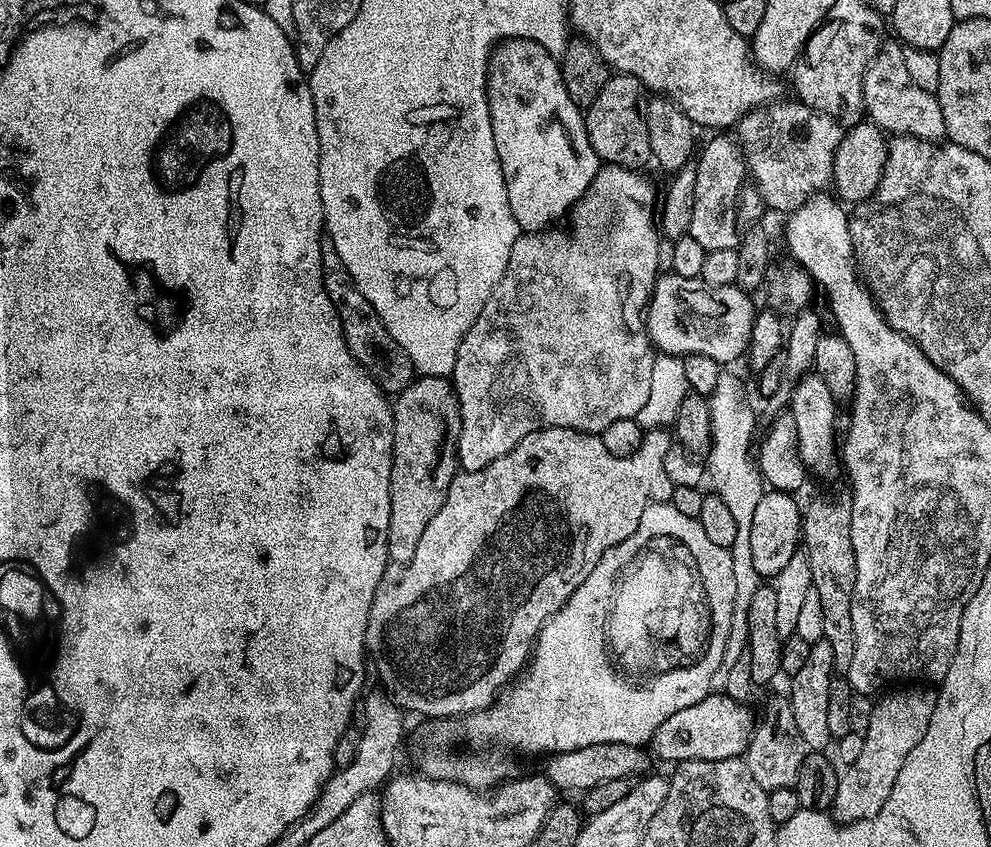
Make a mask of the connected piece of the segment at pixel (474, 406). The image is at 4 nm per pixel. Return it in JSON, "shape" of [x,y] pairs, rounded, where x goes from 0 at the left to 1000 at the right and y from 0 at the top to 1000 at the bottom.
{"shape":[[[609,194],[603,201],[603,205],[599,210],[597,218],[593,221],[593,227],[583,237],[581,244],[576,247],[575,261],[577,260],[577,270],[574,274],[561,274],[562,272],[550,272],[548,274],[534,274],[522,279],[519,286],[519,295],[515,295],[515,305],[511,309],[511,323],[507,323],[507,328],[503,333],[503,338],[498,338],[498,347],[494,347],[494,352],[490,352],[490,361],[486,361],[486,371],[482,371],[482,375],[478,380],[478,385],[466,399],[466,409],[462,409],[462,418],[458,427],[458,437],[454,445],[456,457],[460,459],[462,465],[462,475],[464,476],[464,516],[462,517],[462,527],[460,528],[460,541],[463,551],[469,557],[477,557],[478,555],[486,555],[490,550],[494,550],[494,545],[498,545],[503,541],[507,541],[507,536],[515,536],[515,531],[519,531],[519,527],[523,527],[523,522],[527,522],[527,517],[531,517],[531,512],[539,512],[548,505],[574,505],[580,510],[595,510],[604,512],[612,508],[612,503],[618,502],[620,498],[628,498],[629,496],[640,496],[644,489],[644,484],[648,484],[652,470],[656,465],[656,445],[660,437],[660,407],[658,400],[654,398],[654,380],[652,370],[655,358],[658,353],[658,341],[662,338],[662,328],[664,318],[662,318],[662,274],[664,279],[664,222],[657,217],[650,209],[649,202],[640,198],[629,198],[623,194]]]}

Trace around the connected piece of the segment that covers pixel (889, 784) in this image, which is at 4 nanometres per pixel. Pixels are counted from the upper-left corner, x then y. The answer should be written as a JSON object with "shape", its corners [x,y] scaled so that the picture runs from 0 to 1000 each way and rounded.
{"shape":[[[908,810],[893,816],[883,828],[885,831],[876,845],[876,861],[870,864],[870,890],[866,890],[866,900],[848,911],[846,933],[838,955],[847,972],[861,973],[882,966],[882,961],[894,952],[894,942],[898,942],[898,933],[902,933],[902,922],[906,919],[906,909],[910,909],[910,900],[914,900],[918,885],[922,885],[922,881],[926,881],[934,868],[938,843],[942,843],[945,819],[946,813],[940,810]]]}

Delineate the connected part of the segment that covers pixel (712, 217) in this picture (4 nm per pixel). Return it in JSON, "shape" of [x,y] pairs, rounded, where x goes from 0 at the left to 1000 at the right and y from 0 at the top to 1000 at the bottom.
{"shape":[[[735,158],[719,161],[723,161],[719,165],[714,165],[711,170],[709,166],[700,189],[700,243],[694,268],[694,277],[699,279],[714,298],[746,294],[749,268],[747,269],[747,236],[743,230],[748,227],[749,217],[754,218],[757,213],[755,194],[746,169]]]}

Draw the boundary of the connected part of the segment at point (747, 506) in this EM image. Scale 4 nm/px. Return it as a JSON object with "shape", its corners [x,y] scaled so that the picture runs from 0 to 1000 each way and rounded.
{"shape":[[[735,437],[728,438],[725,452],[714,469],[717,496],[718,527],[712,536],[712,557],[719,582],[727,588],[740,608],[745,619],[745,635],[741,635],[741,645],[736,648],[741,674],[741,720],[735,740],[733,767],[731,769],[730,787],[737,789],[753,773],[755,763],[755,721],[757,706],[761,697],[769,693],[769,682],[765,673],[761,673],[761,664],[757,664],[757,617],[761,612],[762,599],[771,582],[770,562],[757,531],[759,515],[763,503],[763,494],[753,477],[751,460],[746,446]]]}

